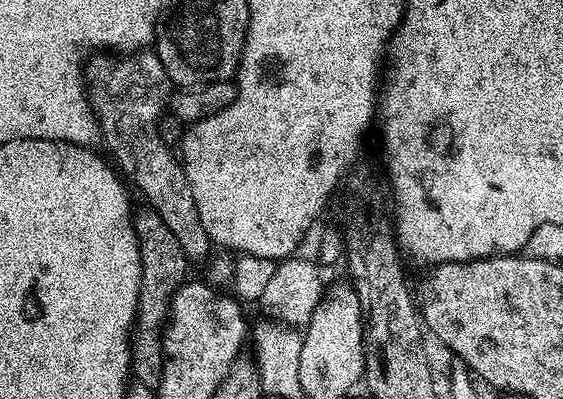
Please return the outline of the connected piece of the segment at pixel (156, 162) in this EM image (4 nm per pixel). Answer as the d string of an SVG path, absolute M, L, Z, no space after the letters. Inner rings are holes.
M153 49L134 51L117 64L108 57L105 53L94 54L83 67L89 106L97 114L104 146L109 146L108 154L117 158L116 166L123 172L124 178L130 184L133 182L149 198L148 206L159 213L167 229L179 237L185 258L190 261L201 259L211 250L209 234L199 221L185 168L160 136L158 127L171 94L167 69L163 69L163 61L159 61Z

